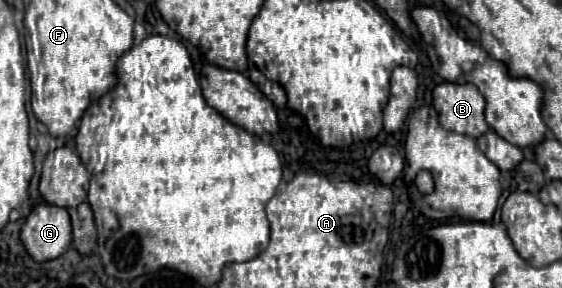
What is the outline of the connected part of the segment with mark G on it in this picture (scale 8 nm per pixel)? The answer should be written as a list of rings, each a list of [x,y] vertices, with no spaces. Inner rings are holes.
[[[41,203],[21,227],[21,241],[37,261],[51,261],[71,247],[71,219],[63,207]]]

